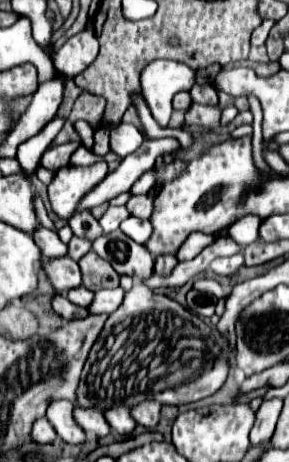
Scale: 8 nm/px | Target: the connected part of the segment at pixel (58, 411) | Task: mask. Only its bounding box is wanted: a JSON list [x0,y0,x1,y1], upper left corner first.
[47,400,85,444]

